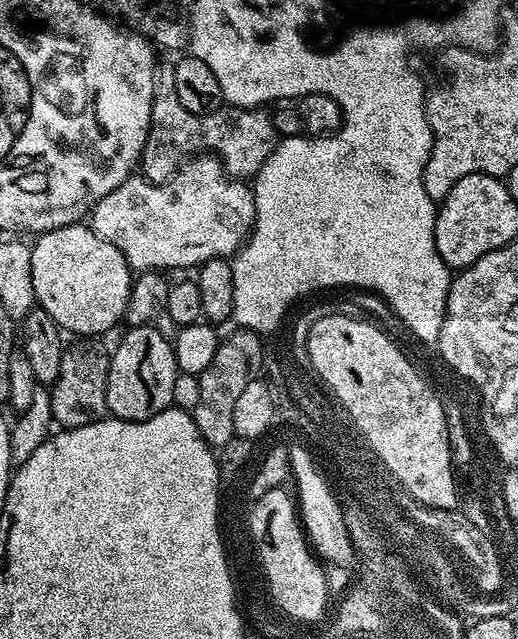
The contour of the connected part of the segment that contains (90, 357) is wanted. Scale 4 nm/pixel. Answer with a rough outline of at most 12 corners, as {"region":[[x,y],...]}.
{"region":[[74,340],[49,387],[51,416],[71,430],[108,414],[111,351]]}

